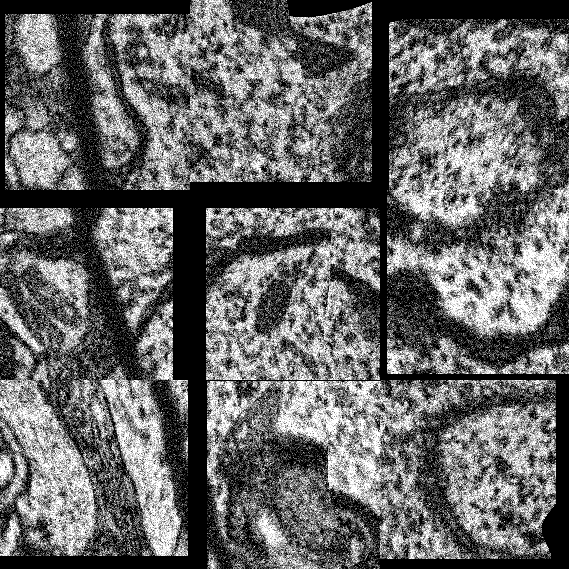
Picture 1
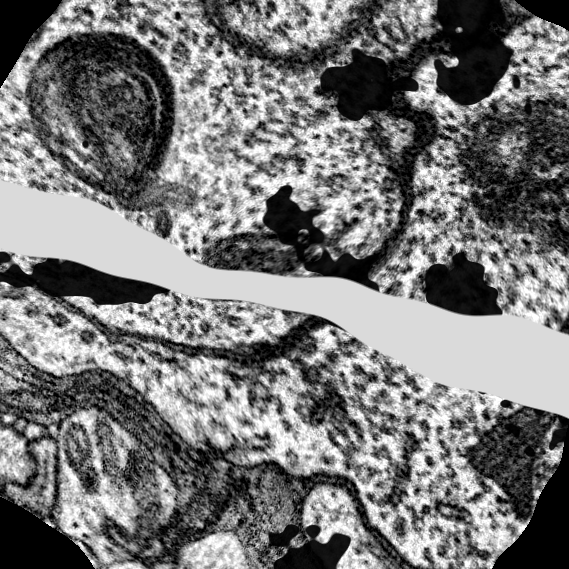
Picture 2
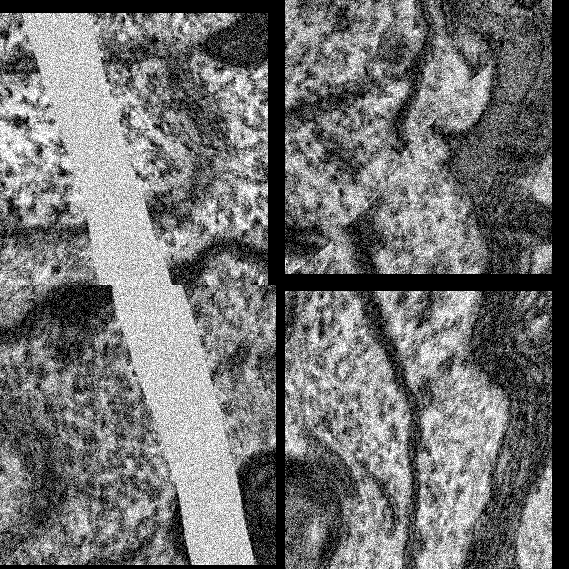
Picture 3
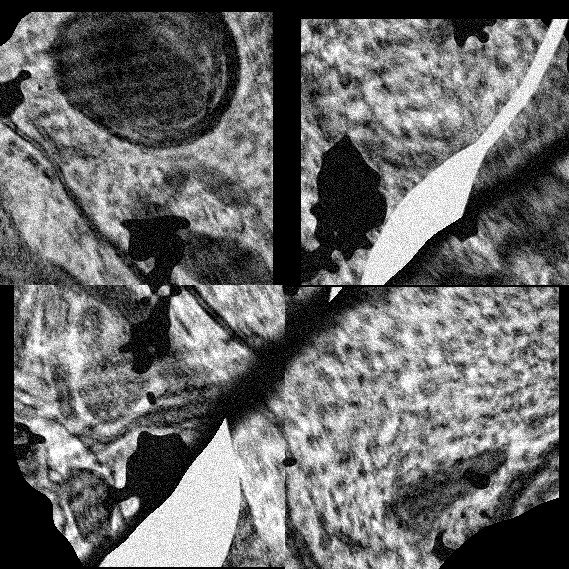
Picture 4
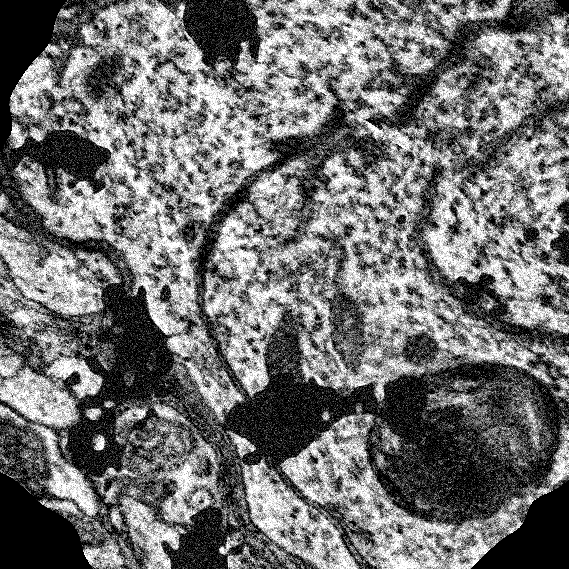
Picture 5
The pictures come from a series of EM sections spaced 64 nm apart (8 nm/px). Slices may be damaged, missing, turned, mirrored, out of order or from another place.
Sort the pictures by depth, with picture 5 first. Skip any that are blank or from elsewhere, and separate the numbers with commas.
5, 4, 2, 1, 3

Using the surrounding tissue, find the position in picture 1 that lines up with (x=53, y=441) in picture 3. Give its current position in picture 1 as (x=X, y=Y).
(x=429, y=445)

